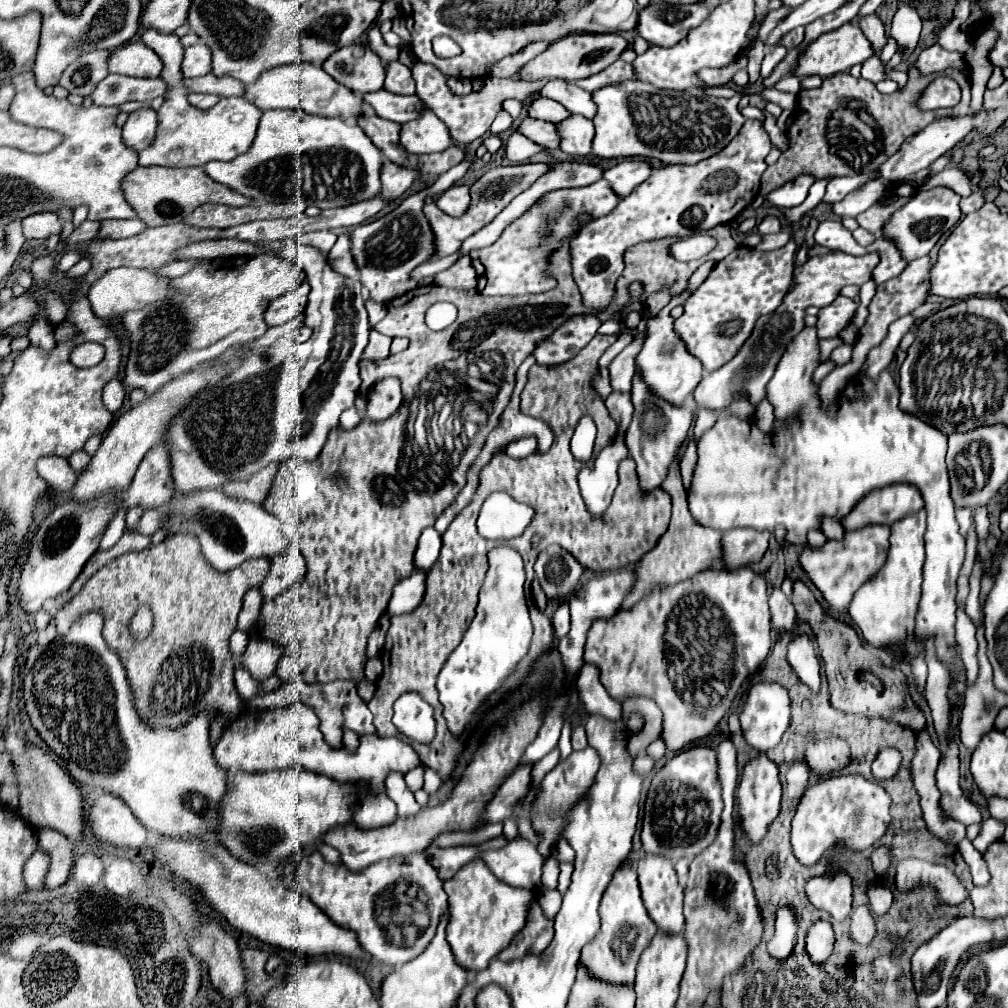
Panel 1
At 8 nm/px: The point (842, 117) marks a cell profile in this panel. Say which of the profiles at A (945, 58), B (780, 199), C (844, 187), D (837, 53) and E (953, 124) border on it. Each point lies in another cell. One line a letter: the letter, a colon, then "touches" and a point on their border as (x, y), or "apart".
A: touches (960, 68)
B: touches (789, 181)
C: touches (854, 175)
D: touches (836, 73)
E: touches (920, 131)

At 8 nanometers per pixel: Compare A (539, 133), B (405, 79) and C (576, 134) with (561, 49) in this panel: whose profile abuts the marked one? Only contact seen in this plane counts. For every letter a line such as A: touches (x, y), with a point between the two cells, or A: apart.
A: apart
B: apart
C: apart

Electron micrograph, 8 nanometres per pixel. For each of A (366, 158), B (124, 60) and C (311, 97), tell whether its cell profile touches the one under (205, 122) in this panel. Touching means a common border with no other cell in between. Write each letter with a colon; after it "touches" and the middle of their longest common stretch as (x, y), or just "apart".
A: touches (244, 151)
B: touches (155, 53)
C: touches (252, 103)

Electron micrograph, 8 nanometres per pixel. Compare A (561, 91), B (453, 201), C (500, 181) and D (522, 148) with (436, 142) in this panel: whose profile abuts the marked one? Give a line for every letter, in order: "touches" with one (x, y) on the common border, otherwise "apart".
A: apart
B: apart
C: apart
D: apart

